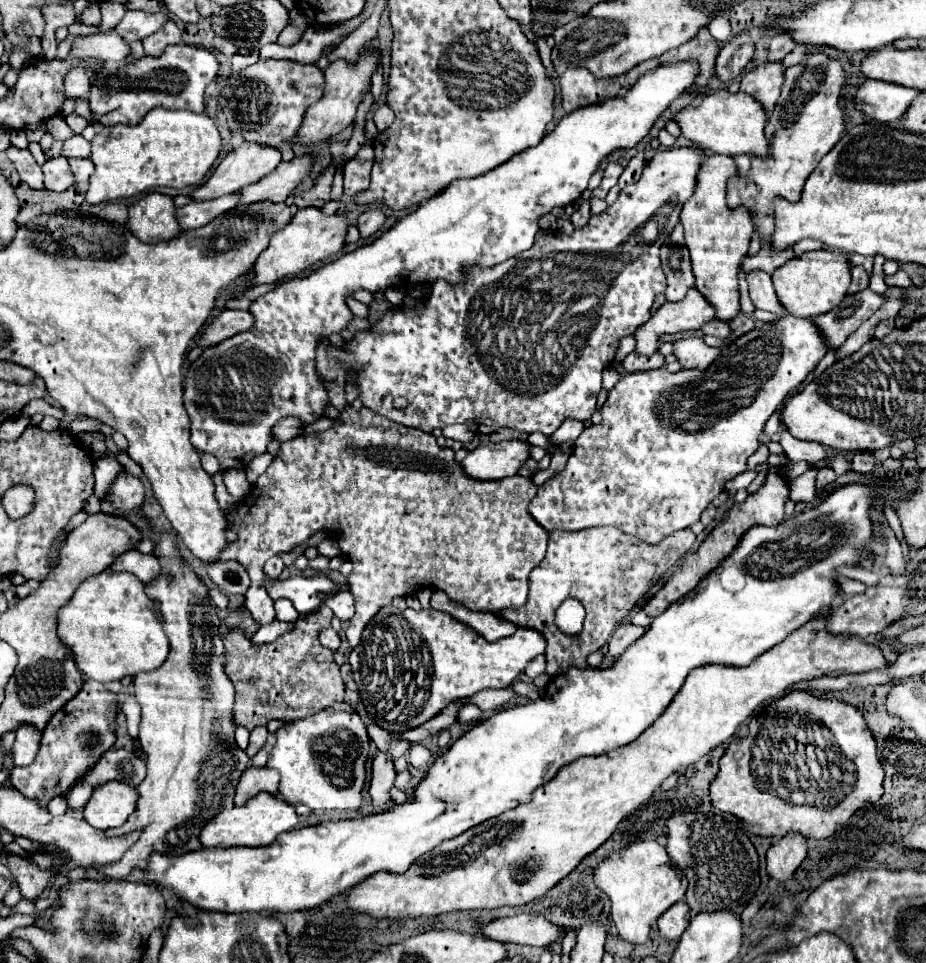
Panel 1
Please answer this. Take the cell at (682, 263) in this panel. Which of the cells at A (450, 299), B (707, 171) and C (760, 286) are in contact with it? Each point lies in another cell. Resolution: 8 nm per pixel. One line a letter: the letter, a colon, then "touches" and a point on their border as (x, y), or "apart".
A: touches (660, 259)
B: touches (690, 262)
C: apart

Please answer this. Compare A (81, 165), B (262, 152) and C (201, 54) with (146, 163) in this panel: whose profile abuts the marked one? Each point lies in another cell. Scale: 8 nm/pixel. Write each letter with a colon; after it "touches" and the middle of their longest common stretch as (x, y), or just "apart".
A: touches (94, 164)
B: touches (199, 184)
C: touches (150, 111)

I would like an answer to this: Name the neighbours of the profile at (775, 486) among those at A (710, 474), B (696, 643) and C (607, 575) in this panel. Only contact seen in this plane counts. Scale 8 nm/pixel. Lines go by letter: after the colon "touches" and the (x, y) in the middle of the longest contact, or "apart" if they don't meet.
A: apart
B: touches (717, 564)
C: touches (678, 563)

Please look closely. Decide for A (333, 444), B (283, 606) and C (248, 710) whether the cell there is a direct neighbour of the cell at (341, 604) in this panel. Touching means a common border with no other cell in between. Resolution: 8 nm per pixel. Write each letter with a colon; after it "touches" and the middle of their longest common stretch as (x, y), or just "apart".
A: touches (354, 603)
B: apart
C: touches (330, 608)

